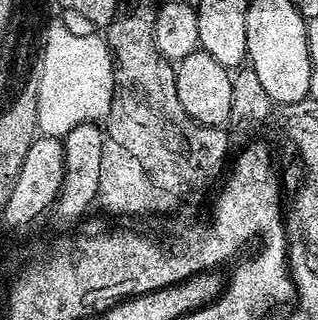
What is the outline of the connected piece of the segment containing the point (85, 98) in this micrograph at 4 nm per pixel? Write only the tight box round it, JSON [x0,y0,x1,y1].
[38,27,114,137]

